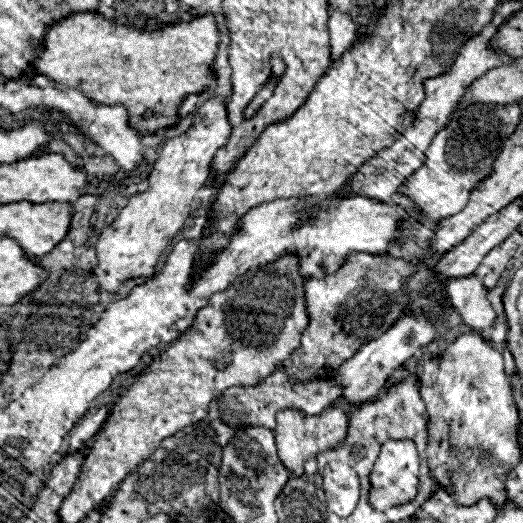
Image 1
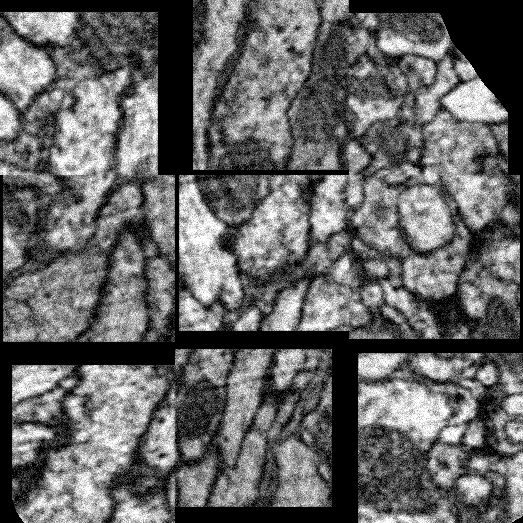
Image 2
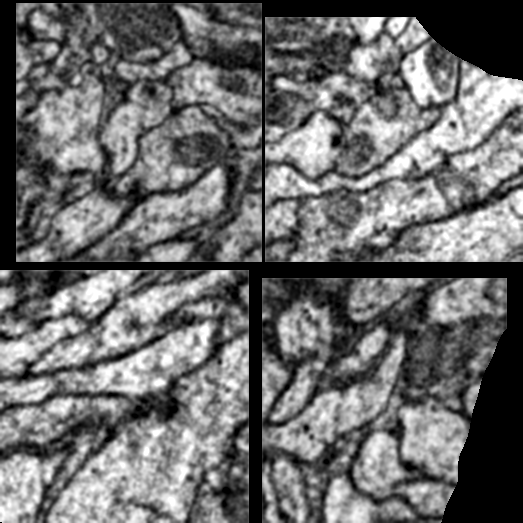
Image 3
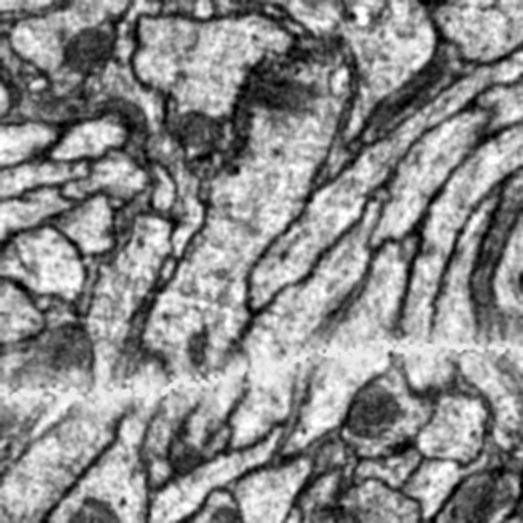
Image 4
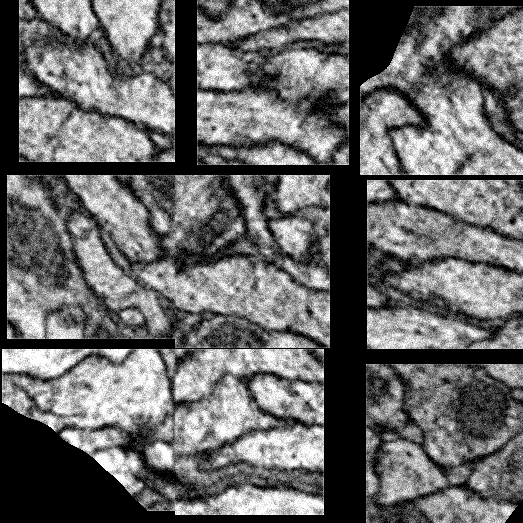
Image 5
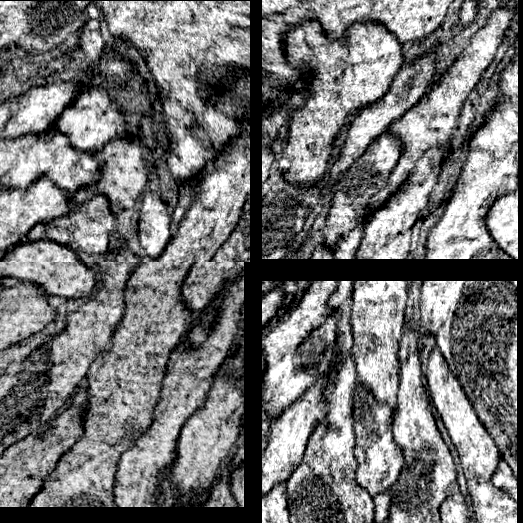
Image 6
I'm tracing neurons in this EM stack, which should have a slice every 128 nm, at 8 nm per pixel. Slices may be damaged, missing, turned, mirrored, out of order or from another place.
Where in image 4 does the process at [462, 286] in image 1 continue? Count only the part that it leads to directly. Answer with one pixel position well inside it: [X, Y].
[453, 436]

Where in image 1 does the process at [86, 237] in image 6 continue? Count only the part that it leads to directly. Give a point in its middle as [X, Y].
[41, 227]

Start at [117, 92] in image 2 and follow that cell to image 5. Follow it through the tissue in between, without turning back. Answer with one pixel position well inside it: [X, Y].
[83, 75]

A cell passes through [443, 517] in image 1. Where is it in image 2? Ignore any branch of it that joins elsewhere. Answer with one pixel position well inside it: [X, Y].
[501, 332]

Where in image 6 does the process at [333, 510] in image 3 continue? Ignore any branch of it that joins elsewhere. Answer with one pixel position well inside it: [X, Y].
[123, 171]

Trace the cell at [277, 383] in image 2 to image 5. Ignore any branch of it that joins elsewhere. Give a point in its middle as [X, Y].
[170, 191]

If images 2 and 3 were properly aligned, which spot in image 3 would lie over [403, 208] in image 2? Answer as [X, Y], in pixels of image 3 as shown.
[248, 100]

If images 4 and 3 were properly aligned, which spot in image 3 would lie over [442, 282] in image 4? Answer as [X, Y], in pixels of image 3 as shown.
[86, 255]

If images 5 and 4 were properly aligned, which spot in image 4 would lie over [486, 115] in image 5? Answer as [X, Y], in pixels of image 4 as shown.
[338, 70]

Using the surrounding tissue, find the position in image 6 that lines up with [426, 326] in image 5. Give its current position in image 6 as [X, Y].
[294, 422]

